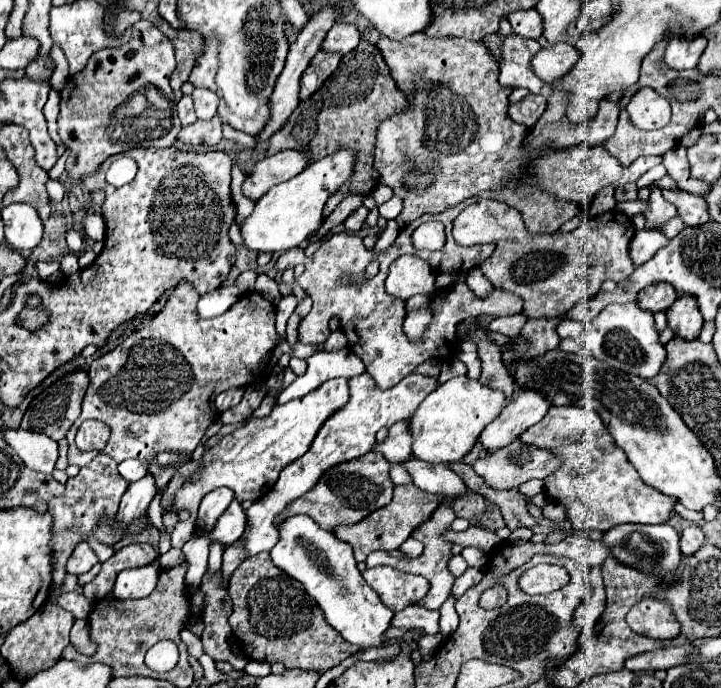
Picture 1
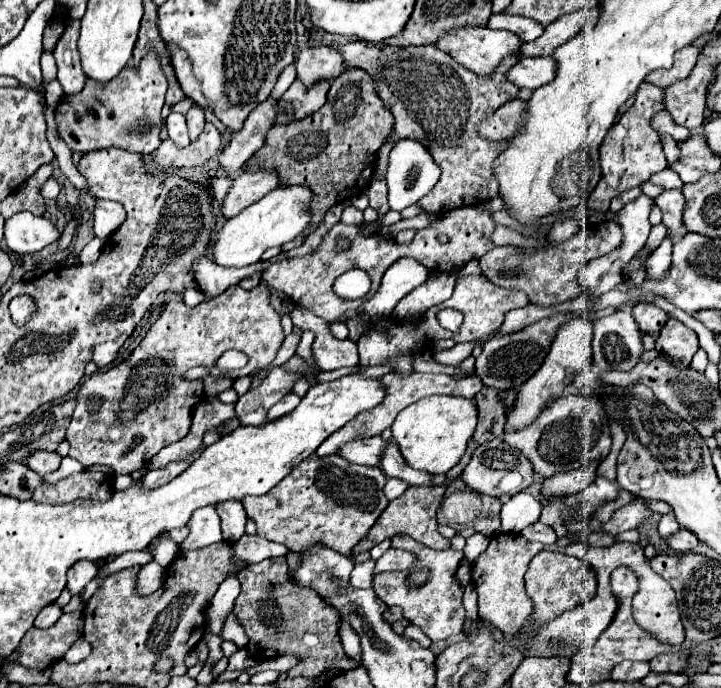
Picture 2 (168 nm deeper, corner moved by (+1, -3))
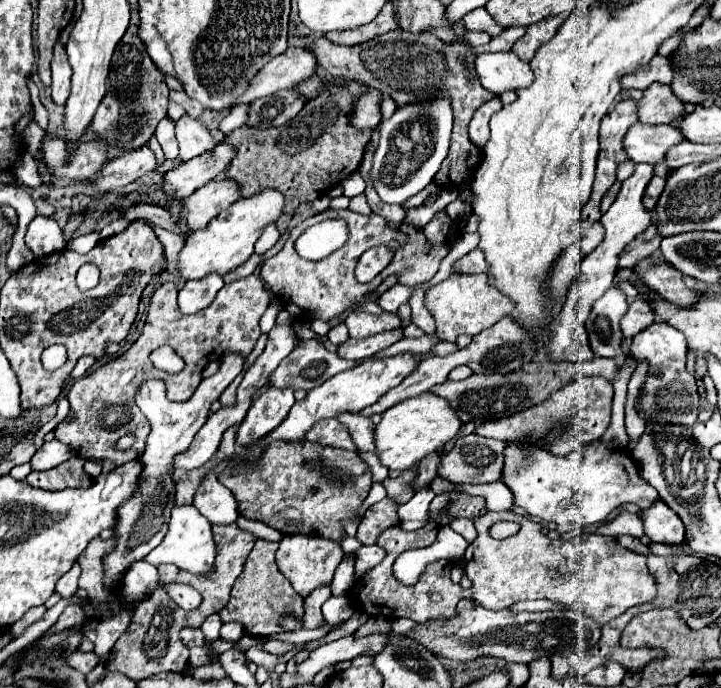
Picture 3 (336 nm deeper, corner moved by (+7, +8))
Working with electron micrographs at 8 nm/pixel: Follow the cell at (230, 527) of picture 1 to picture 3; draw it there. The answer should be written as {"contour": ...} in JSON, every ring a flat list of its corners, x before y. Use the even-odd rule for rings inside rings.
{"contour":[[208,473,194,493,194,505,214,525,228,525,238,519,238,503,214,473]]}

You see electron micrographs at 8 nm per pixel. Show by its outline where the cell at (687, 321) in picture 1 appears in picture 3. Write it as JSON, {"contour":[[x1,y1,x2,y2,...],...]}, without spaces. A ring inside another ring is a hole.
{"contour":[[662,321,652,323,642,333,632,339,632,345,626,355,632,355,638,361,646,361,648,377,638,395,638,411,644,413,644,419,658,425,686,425,692,427,698,419,700,393,698,379,686,371,686,337]]}

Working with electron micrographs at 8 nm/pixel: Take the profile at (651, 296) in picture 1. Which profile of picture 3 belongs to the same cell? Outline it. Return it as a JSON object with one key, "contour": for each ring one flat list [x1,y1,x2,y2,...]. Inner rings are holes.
{"contour":[[636,299,634,303,630,303,630,309,622,317,620,329,622,329,622,335,624,337,634,337,636,333,644,331,652,323,654,323,654,313,650,311,648,301]]}

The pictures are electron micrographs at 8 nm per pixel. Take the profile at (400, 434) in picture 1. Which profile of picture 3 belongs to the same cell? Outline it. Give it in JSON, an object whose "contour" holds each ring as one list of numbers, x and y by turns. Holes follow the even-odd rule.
{"contour":[[326,419,326,421,318,421,318,425,312,425,306,431,306,441,314,441,320,445,330,445,330,447,340,447,340,449,350,449,354,451,356,445,352,443,350,433,342,427,342,423,338,423,336,419]]}

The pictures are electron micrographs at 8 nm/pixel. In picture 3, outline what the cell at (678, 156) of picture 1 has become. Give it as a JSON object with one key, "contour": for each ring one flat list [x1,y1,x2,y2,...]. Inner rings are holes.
{"contour":[[654,83,644,91,636,109,638,109,636,111,638,121,650,123,650,125,672,123,684,115,682,101,678,101,670,85,660,85,660,83]]}

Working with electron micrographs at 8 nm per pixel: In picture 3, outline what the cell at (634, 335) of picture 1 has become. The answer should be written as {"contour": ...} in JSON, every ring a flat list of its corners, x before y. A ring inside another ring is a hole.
{"contour":[[610,287,598,301,594,301,594,309,586,319,586,331,596,357,622,355,620,319,626,313,626,309,626,295,618,287]]}

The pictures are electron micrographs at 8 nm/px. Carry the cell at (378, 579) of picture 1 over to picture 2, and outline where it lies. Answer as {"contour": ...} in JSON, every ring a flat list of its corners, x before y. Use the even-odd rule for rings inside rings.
{"contour":[[372,560,364,562,364,564,356,564,350,576,350,582,356,588,372,588]]}

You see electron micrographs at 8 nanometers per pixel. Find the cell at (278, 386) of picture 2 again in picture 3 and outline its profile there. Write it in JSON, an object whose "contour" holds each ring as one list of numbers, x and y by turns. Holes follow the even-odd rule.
{"contour":[[310,339,302,341,272,373,268,385,278,389,304,389,310,391,330,377,352,369,356,363,330,353,322,343]]}

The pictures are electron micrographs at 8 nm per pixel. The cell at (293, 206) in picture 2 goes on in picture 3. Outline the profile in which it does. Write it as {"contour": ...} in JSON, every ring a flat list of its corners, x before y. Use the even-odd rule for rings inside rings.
{"contour":[[266,189,250,199,236,201,234,205,218,213,218,217,214,217,208,227,188,235,182,251,178,253,176,267,180,271,180,277,184,281,202,279,210,273,218,273,224,277,232,269,240,267,254,253,254,243,260,237,262,227,274,223,282,215,282,209,284,209,284,195,274,189]]}

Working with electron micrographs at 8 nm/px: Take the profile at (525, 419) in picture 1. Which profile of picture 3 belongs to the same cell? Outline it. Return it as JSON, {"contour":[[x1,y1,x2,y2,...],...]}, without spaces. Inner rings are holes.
{"contour":[[638,163,634,173,622,183,622,189,620,189,616,201,612,203,612,207,602,215,600,223,606,229,606,237,590,255,584,257,580,273,576,277,576,289,568,295,566,303,562,305,562,311,554,317,554,323,550,325,550,331,552,331,550,343,548,343,550,361,590,361,590,359,594,359,594,353,588,343,588,333,584,329,584,321,590,315,592,303,596,299,600,299,602,293,610,287,614,273,616,273,618,255,624,251,626,243,630,243,636,235,640,235,650,225,650,213,642,205,642,195,644,195,646,185,650,183,652,175,654,175,654,165]]}

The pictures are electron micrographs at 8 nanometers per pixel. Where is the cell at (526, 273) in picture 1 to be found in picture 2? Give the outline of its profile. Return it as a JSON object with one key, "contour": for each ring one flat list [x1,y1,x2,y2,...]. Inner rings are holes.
{"contour":[[612,220,598,222,598,224,584,224,572,238,568,238,566,242,562,242,558,246,550,246,550,248,542,248,542,250,532,248,532,252,520,252,520,248,516,248,516,246,492,248,486,256,480,258,480,268,482,268,482,274,492,284,504,286,508,290,526,292,530,298,530,304,556,306,556,304,574,300,582,294,582,288,578,284,580,268,588,260,592,260,596,256,604,256,604,254,620,248,620,240,622,240,620,224,616,224]]}

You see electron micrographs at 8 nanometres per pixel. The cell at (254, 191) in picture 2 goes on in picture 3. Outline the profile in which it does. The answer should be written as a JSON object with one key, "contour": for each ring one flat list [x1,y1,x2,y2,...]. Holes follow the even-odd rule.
{"contour":[[210,181,196,189,190,197,182,201,180,221,190,229,202,229,214,219,222,209,230,207,240,199,238,181]]}

